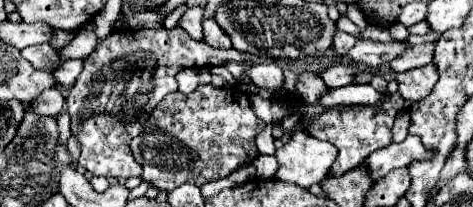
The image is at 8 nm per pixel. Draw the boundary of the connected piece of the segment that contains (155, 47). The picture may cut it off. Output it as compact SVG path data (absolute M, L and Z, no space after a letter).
M118 29L112 31L98 47L96 51L84 59L84 71L80 73L78 81L74 83L74 87L70 89L68 95L68 113L72 117L72 133L78 137L80 141L80 165L92 173L92 175L100 175L106 179L128 179L128 177L140 177L142 169L140 165L134 161L132 151L130 151L130 141L142 131L142 125L146 123L146 117L150 117L152 109L168 95L174 93L176 81L174 75L182 69L188 67L202 67L202 65L224 65L228 67L228 71L234 77L240 77L242 69L244 69L244 61L248 63L268 63L272 61L272 57L254 57L250 53L240 53L236 49L214 49L202 41L194 41L192 37L188 37L188 33L184 29Z

